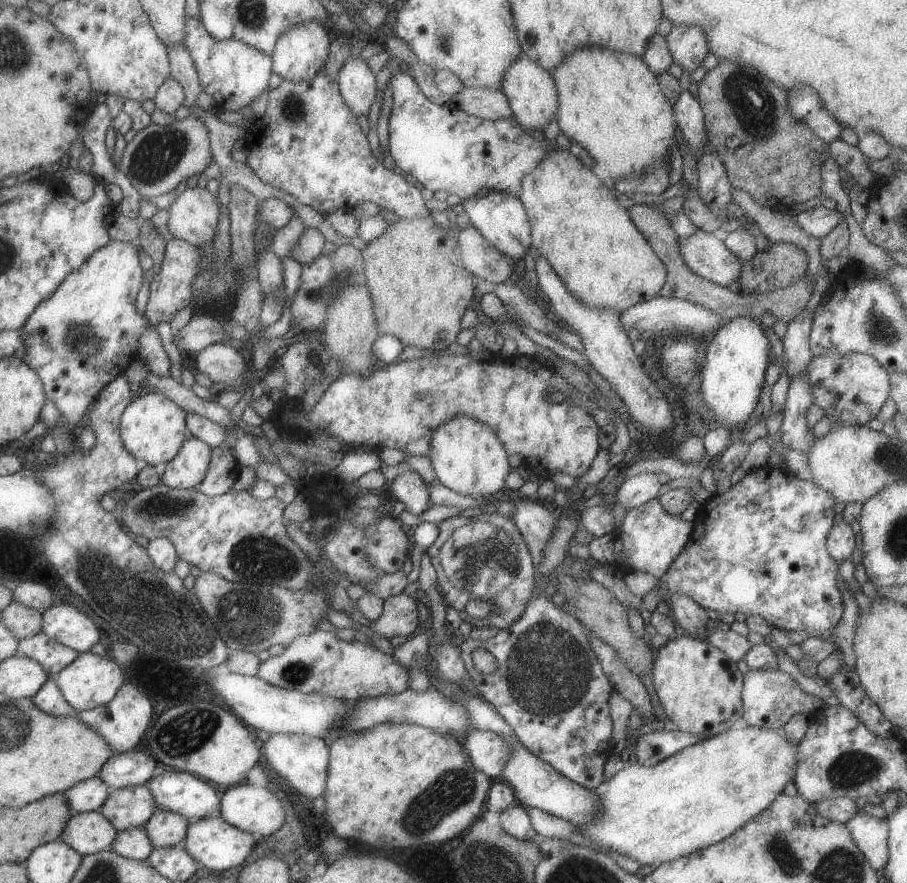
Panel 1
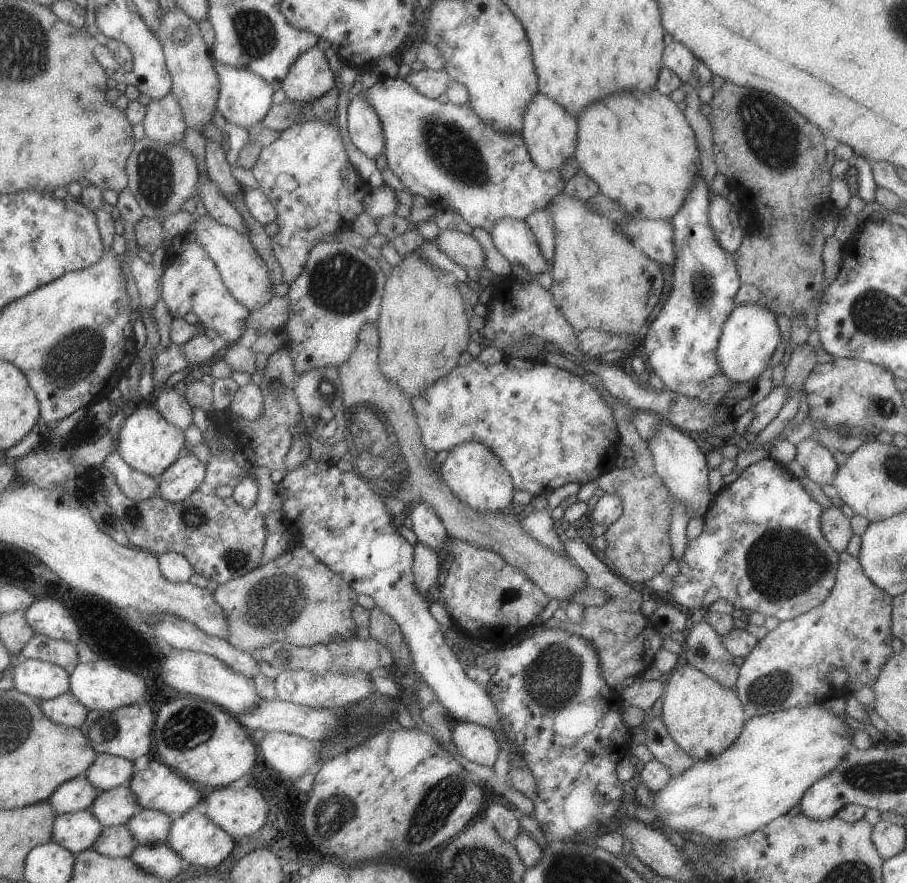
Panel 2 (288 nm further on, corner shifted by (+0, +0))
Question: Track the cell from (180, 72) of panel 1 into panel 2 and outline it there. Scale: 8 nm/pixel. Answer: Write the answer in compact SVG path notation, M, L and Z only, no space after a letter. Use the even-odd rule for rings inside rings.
M205 140L205 166L207 166L207 178L213 180L217 184L217 188L221 190L221 194L227 198L233 192L237 192L237 180L231 174L231 166L225 160L225 152L221 150L219 144L215 144L213 140Z

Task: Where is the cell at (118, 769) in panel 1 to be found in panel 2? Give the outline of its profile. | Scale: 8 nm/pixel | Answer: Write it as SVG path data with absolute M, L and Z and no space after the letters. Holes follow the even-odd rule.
M97 754L93 766L83 772L83 776L93 784L93 788L101 792L113 790L117 786L125 786L133 778L133 762L125 758L117 758L111 754Z

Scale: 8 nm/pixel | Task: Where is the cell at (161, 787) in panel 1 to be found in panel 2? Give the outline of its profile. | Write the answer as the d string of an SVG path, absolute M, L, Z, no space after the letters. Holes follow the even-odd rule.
M149 762L149 768L135 772L127 786L143 810L159 810L171 818L181 818L201 802L199 790L161 762Z

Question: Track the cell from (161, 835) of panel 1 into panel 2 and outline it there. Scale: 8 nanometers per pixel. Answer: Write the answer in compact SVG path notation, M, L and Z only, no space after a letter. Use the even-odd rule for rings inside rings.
M141 810L125 826L133 834L133 838L139 842L139 846L159 846L167 842L173 820L175 818L159 810Z

